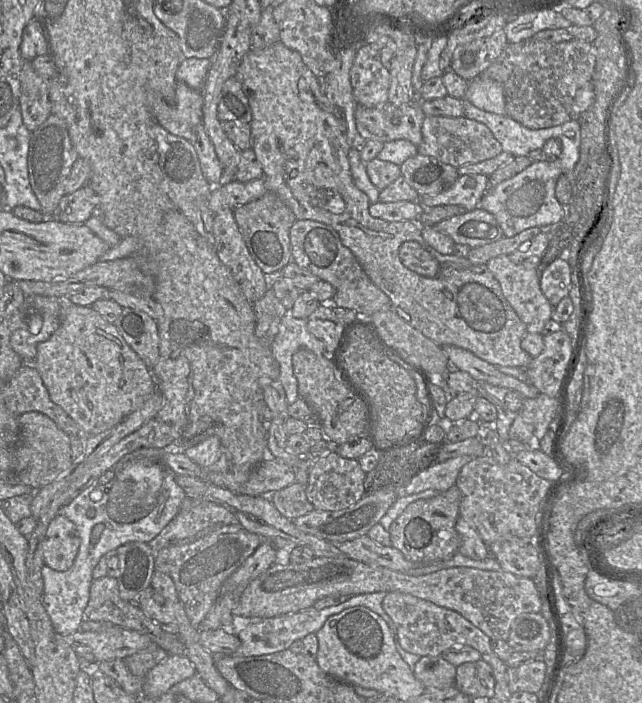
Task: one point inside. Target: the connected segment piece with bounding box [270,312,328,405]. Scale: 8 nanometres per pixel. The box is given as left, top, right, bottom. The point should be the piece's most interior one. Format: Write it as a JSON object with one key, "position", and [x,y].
{"position":[292,335]}

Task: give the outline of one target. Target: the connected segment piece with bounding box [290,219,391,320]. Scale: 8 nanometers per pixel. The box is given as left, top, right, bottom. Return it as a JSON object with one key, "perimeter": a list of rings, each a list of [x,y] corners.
{"perimeter":[[[296,219],[290,228],[290,242],[292,261],[334,287],[335,295],[327,304],[353,310],[360,320],[382,310],[391,310],[390,299],[371,282],[331,226],[314,220]]]}

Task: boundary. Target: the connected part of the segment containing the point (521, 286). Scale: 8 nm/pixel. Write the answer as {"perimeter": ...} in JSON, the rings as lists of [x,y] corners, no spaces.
{"perimeter":[[[499,255],[487,262],[489,271],[498,281],[503,296],[525,324],[528,333],[542,333],[545,324],[551,319],[554,307],[541,291],[539,272],[535,268],[525,268],[513,263],[508,255]]]}

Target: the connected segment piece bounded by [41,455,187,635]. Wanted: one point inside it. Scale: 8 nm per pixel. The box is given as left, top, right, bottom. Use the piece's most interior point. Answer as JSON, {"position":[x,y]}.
{"position":[143,497]}

